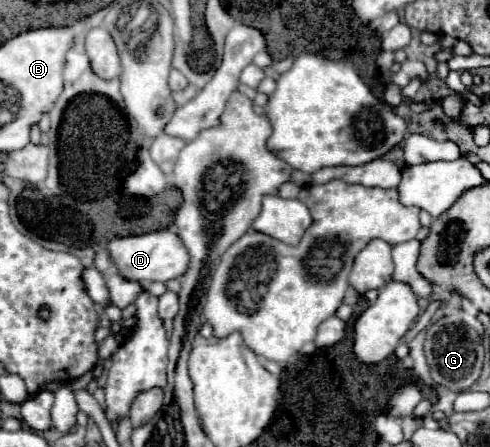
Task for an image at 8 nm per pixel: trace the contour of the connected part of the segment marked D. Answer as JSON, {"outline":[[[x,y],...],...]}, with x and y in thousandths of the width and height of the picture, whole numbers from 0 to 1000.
{"outline":[[[312,517],[296,526],[276,526],[276,530],[239,530],[218,544],[222,579],[239,597],[239,606],[263,624],[263,629],[345,629],[357,620],[369,620],[382,602],[386,588],[386,566],[369,535],[349,517]]]}

